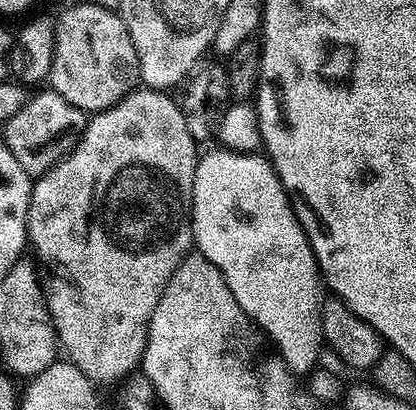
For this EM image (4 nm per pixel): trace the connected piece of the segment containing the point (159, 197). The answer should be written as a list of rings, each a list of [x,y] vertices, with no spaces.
[[[134,89],[128,92],[126,96],[119,103],[113,104],[112,107],[105,108],[104,111],[96,111],[87,120],[87,128],[83,131],[82,135],[75,143],[74,147],[63,156],[62,159],[58,159],[45,174],[38,176],[34,180],[31,188],[31,200],[29,201],[29,213],[27,214],[27,242],[30,250],[35,250],[34,258],[37,260],[38,266],[45,272],[45,278],[42,280],[41,286],[43,288],[43,294],[47,297],[47,308],[51,314],[51,324],[55,326],[55,333],[58,342],[67,350],[66,358],[77,365],[77,369],[81,369],[81,373],[85,373],[96,384],[102,385],[102,383],[109,383],[112,381],[118,381],[124,379],[126,375],[131,374],[142,364],[143,354],[145,353],[145,345],[147,344],[147,327],[151,323],[153,317],[153,309],[157,309],[157,301],[161,301],[161,297],[165,293],[165,289],[169,285],[169,281],[173,277],[173,273],[181,265],[181,261],[187,258],[189,252],[193,247],[194,237],[194,225],[192,223],[191,211],[194,209],[194,173],[197,162],[197,152],[195,153],[195,147],[197,147],[196,139],[191,136],[189,129],[185,126],[185,117],[183,116],[183,108],[178,102],[175,103],[170,99],[168,92],[163,89]]]

